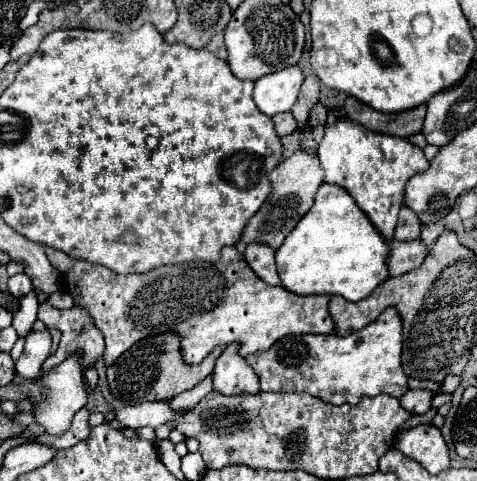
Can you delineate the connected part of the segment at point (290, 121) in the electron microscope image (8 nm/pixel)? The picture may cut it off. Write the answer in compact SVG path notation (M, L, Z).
M283 112L283 114L275 114L273 116L273 124L279 136L289 136L297 130L297 120L293 118L291 112Z

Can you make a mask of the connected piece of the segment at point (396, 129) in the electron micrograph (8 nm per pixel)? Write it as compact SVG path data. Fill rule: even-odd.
M351 96L345 100L345 112L351 114L351 118L355 122L367 126L369 130L393 134L393 136L401 136L401 138L409 138L411 134L415 134L423 128L425 110L427 110L427 104L421 104L419 108L411 108L405 112L383 114L383 112L377 112L373 108L357 102Z

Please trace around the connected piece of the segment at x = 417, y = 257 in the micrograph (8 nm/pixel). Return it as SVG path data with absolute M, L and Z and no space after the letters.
M415 238L409 242L393 240L389 250L391 276L399 276L417 268L425 260L425 256L427 256L427 244L421 238Z

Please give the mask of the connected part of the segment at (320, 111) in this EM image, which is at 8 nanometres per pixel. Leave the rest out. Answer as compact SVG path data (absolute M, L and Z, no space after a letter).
M317 104L311 114L309 114L309 124L311 126L319 126L319 124L325 124L325 118L327 118L327 108L323 104Z

